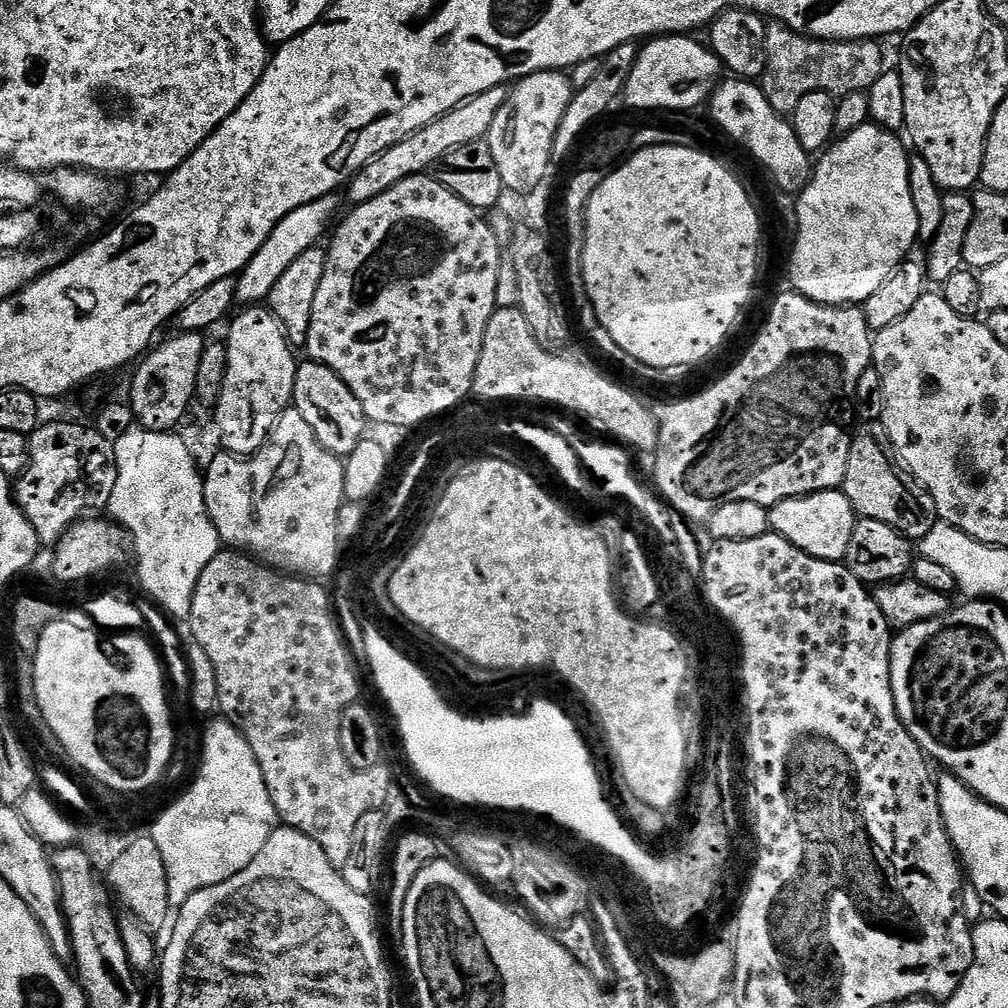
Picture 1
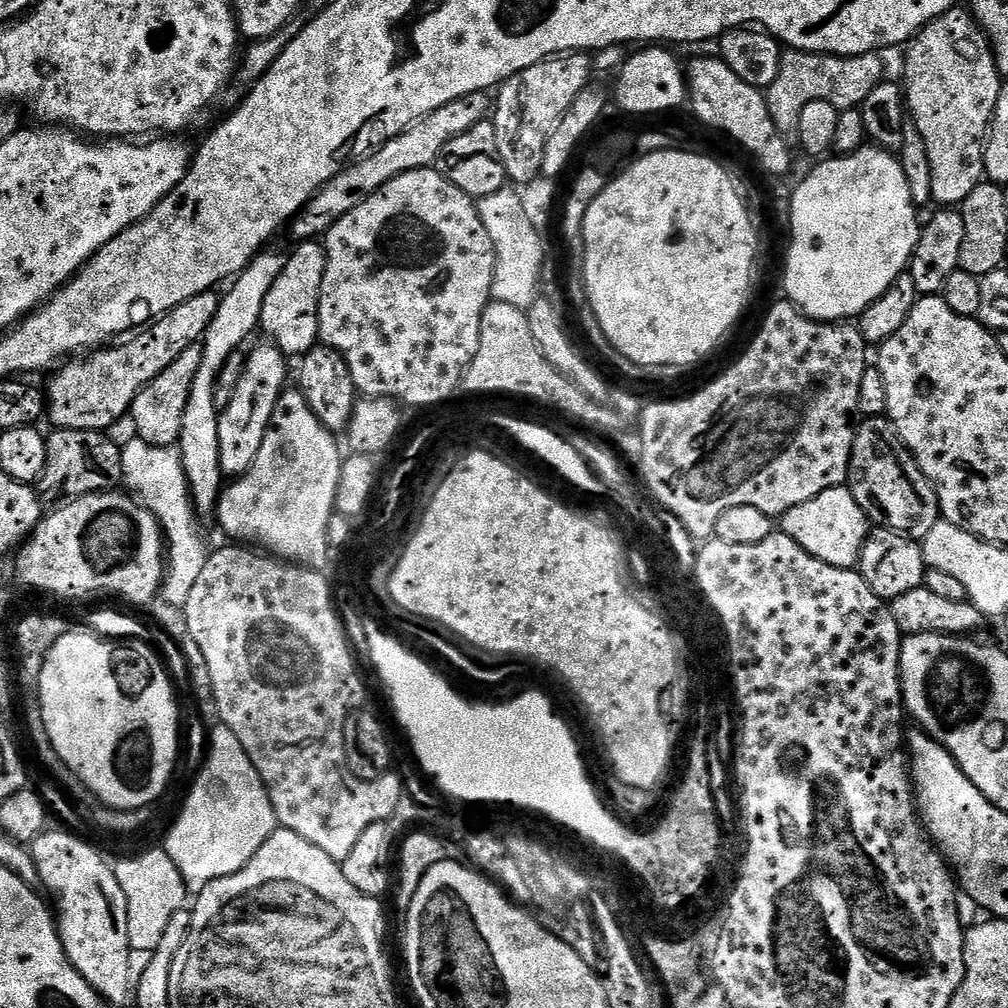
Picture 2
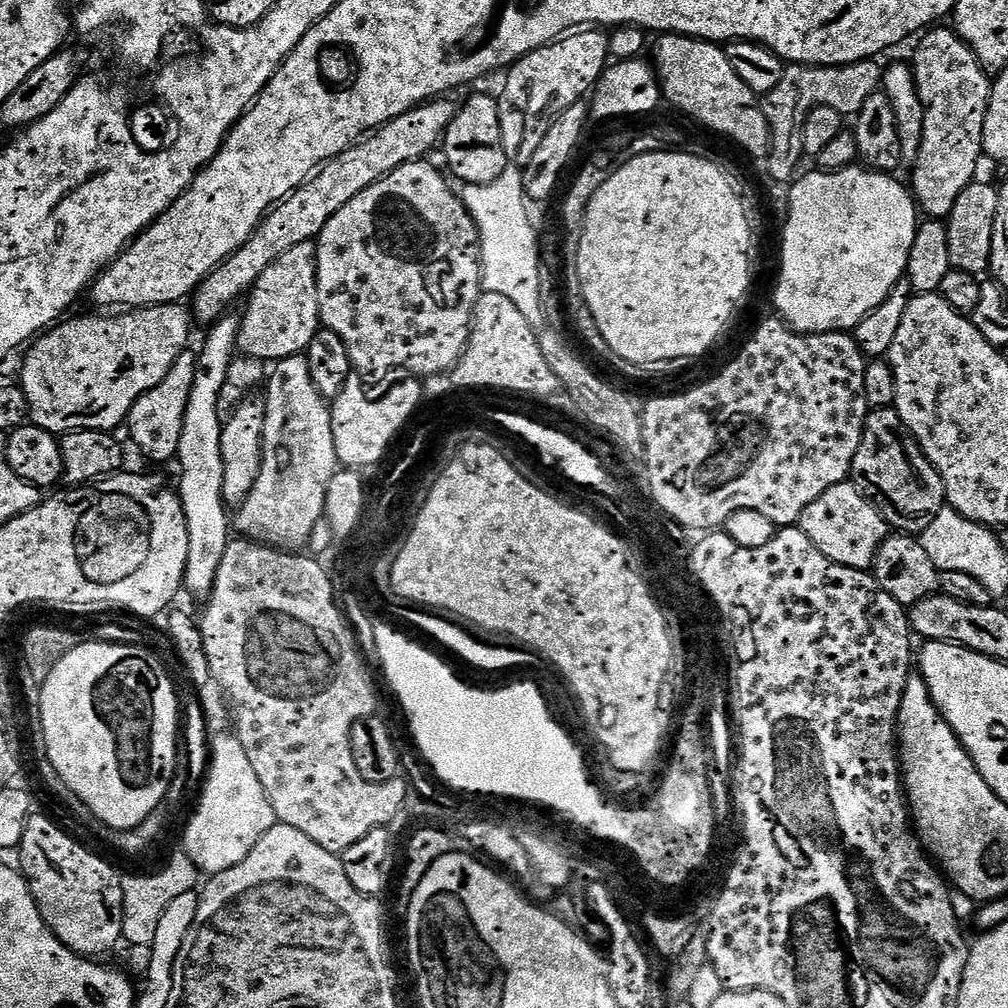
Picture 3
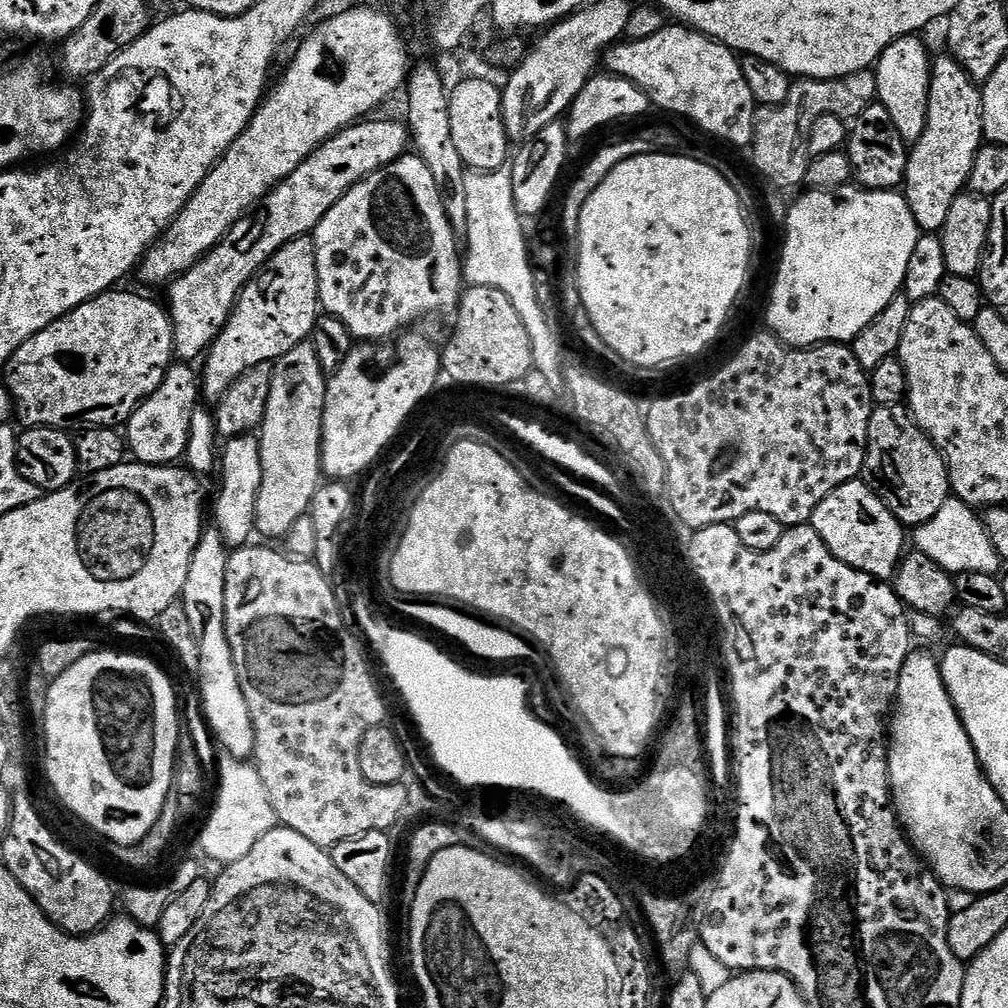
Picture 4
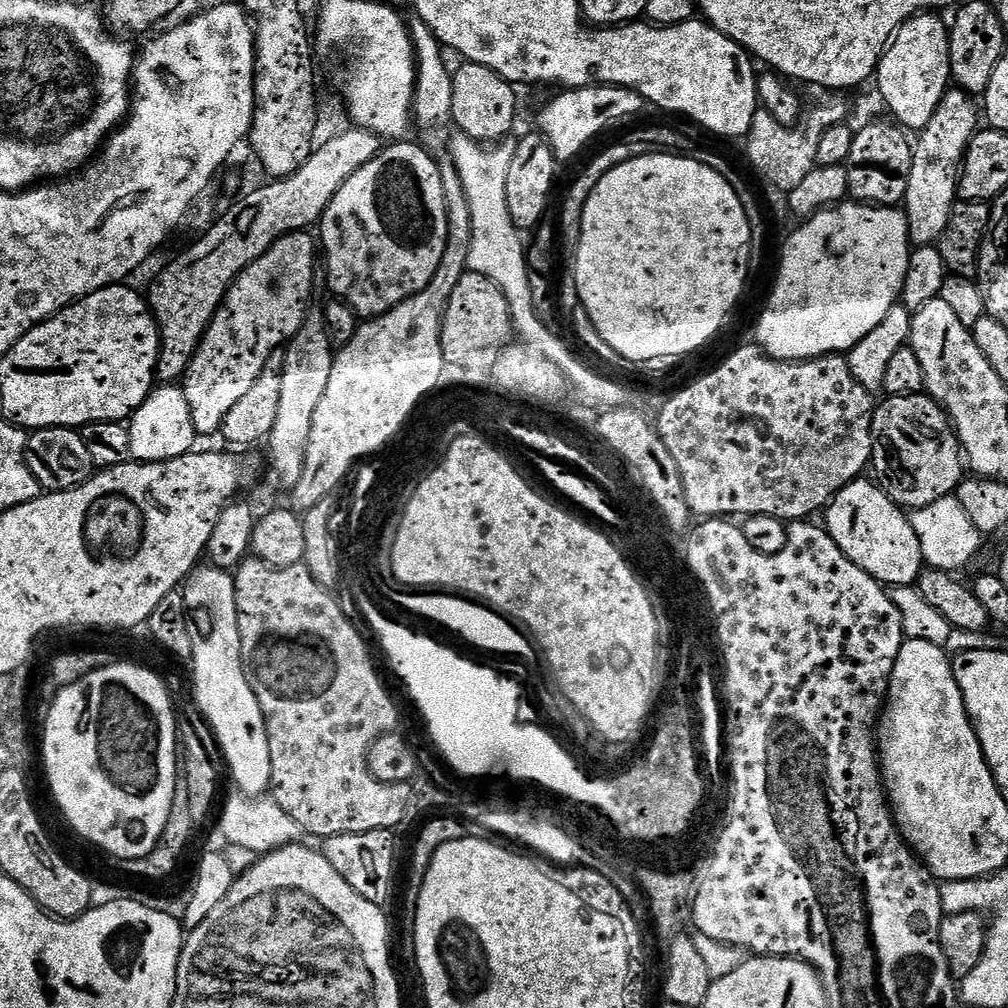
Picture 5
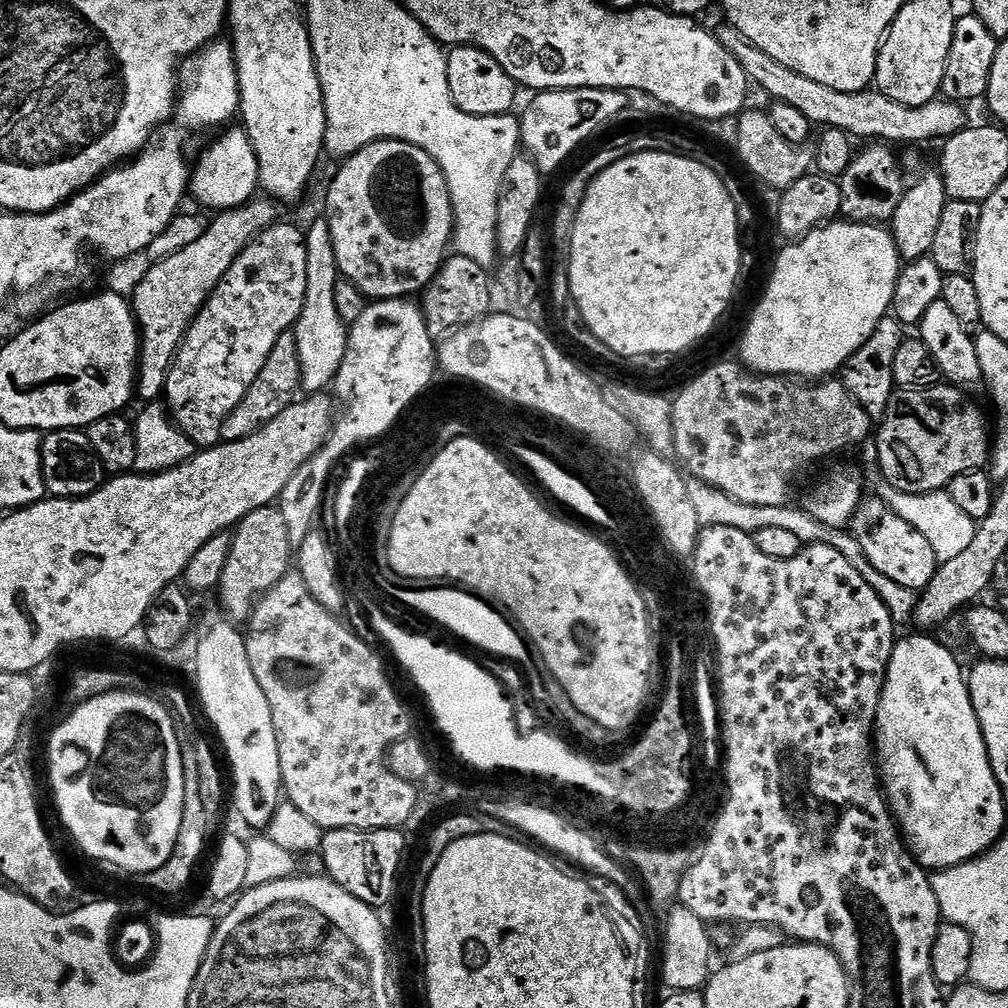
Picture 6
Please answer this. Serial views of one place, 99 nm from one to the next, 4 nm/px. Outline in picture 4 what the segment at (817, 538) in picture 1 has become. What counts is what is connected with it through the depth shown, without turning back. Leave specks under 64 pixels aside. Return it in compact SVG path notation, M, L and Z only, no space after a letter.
M857 478L838 486L814 510L810 521L812 529L826 542L826 546L842 562L873 576L875 580L891 581L896 567L906 551L904 545L905 525L894 518L882 498L870 490L863 479Z

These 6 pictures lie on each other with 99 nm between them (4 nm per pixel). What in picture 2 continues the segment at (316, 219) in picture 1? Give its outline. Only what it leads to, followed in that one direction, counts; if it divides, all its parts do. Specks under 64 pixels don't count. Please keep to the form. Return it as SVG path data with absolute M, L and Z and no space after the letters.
M264 250L257 254L246 265L244 271L227 285L228 293L220 296L218 314L214 314L214 322L210 322L202 341L202 366L198 366L198 374L194 377L190 402L186 402L186 415L182 418L182 434L178 447L184 473L188 479L188 490L192 494L192 507L201 517L211 517L215 513L222 485L226 480L220 470L218 458L218 422L221 409L217 408L214 402L220 371L230 357L241 351L240 343L250 339L252 331L255 333L259 329L262 302L266 302L266 294L270 294L274 278L278 278L278 274L284 269L285 257L268 251Z

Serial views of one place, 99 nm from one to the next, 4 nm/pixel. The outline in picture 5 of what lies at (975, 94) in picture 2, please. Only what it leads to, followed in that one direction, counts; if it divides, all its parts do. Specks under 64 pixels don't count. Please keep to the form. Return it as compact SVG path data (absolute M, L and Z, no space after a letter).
M949 87L934 110L934 118L930 118L915 137L910 182L902 205L904 217L908 219L908 239L913 245L935 245L942 238L942 230L946 230L946 222L950 222L952 208L958 202L956 179L960 176L960 164L968 144L978 131L976 112L978 116L978 104L973 97L961 88Z

